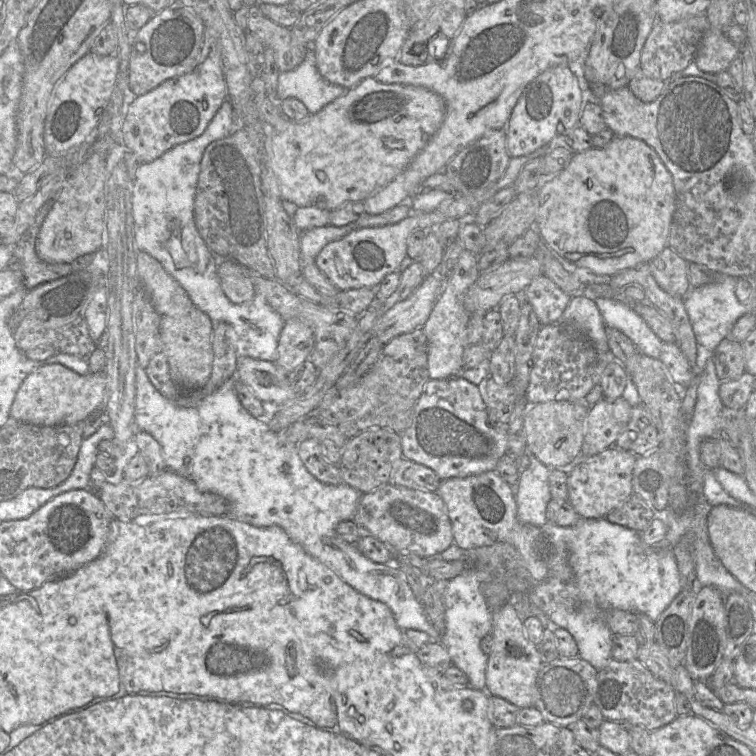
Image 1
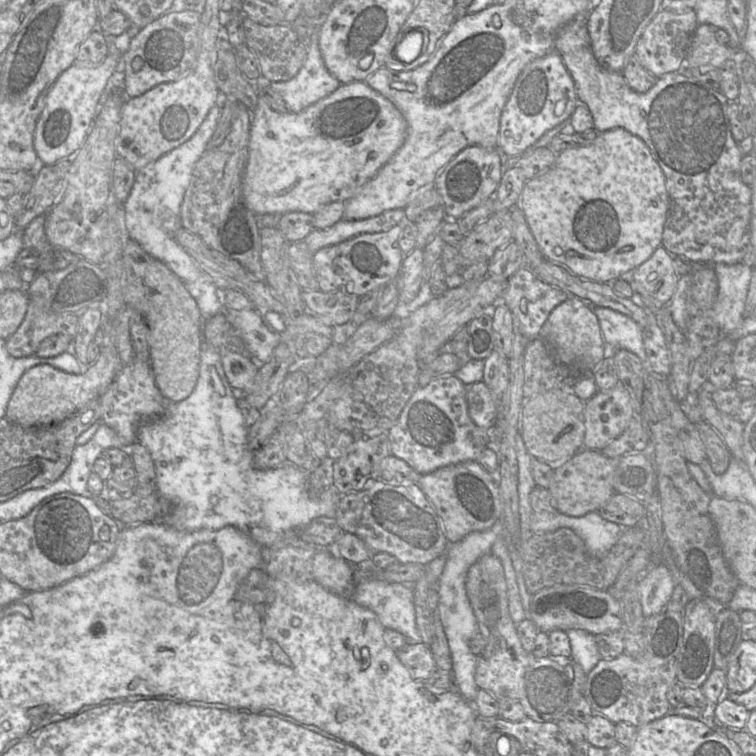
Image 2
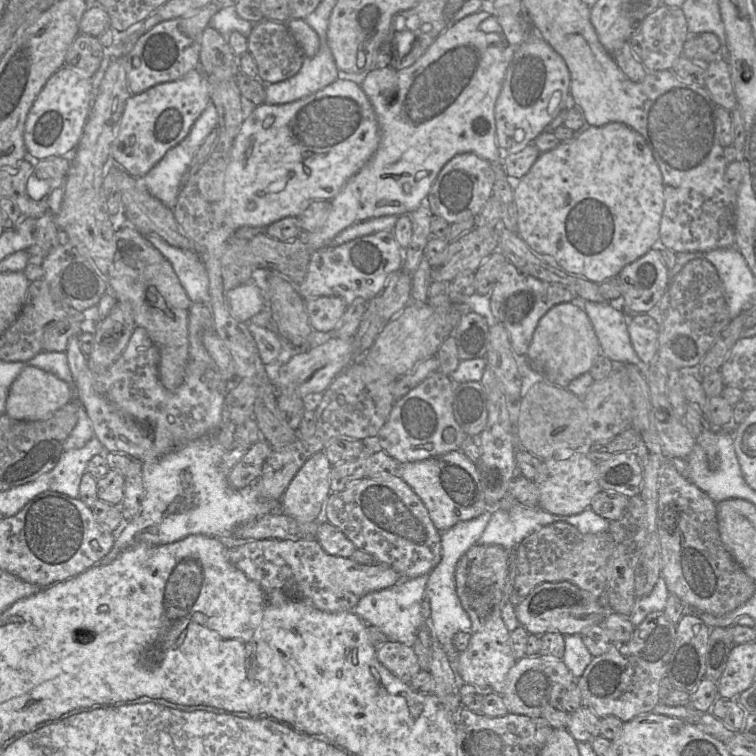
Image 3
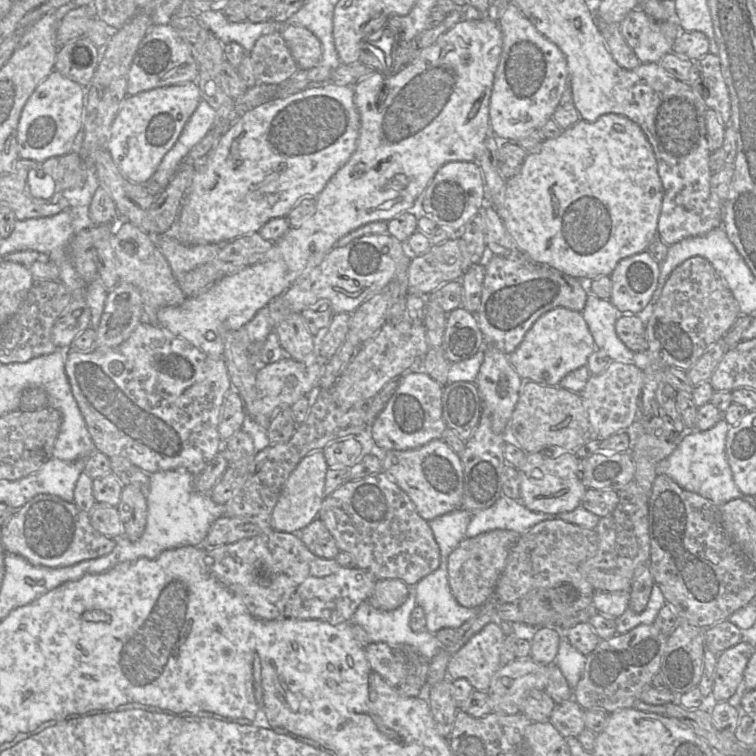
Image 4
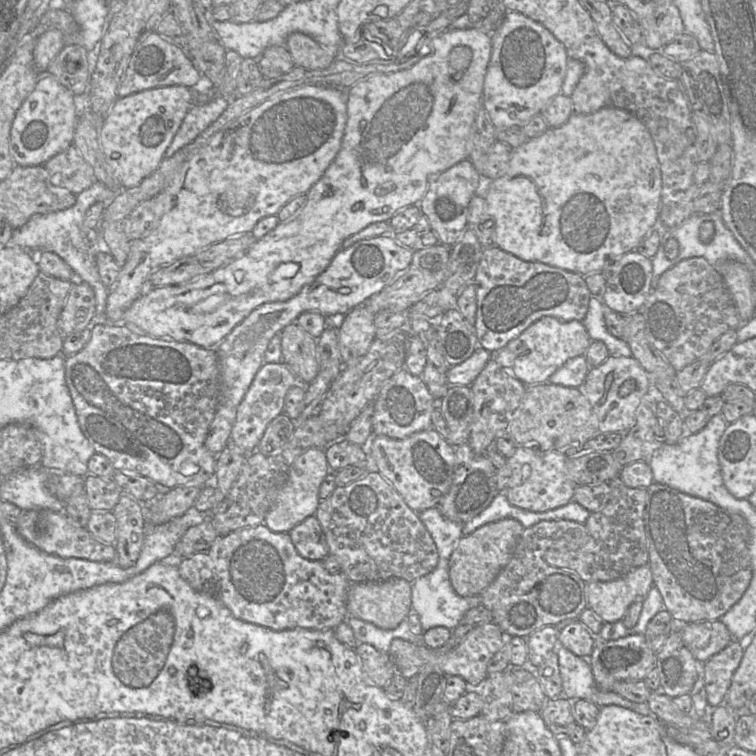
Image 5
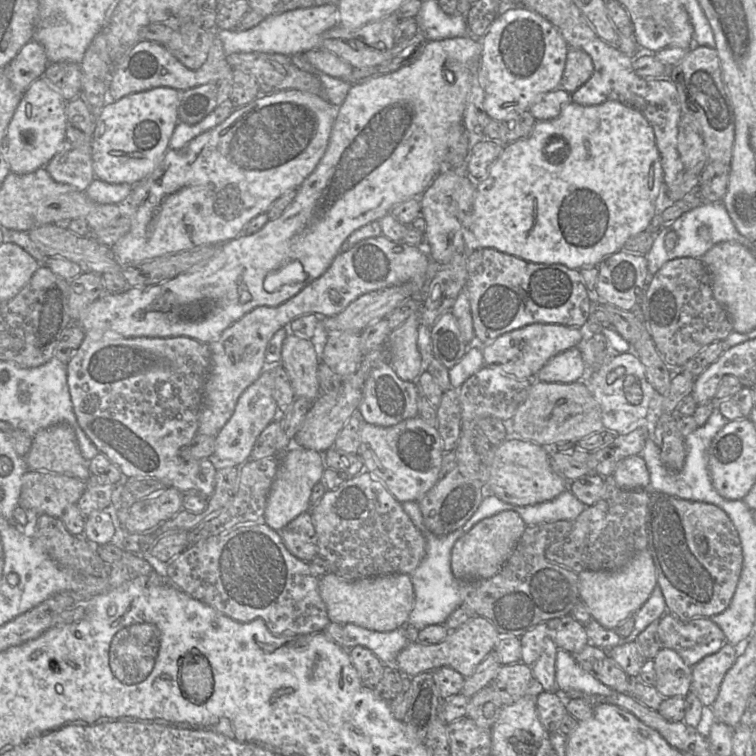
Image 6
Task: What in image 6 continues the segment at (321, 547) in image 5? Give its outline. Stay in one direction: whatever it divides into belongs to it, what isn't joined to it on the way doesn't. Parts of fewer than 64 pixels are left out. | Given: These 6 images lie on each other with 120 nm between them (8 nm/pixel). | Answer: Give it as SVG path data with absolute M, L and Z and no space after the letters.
M310 511L301 513L279 532L288 551L298 559L309 563L318 555L318 543Z

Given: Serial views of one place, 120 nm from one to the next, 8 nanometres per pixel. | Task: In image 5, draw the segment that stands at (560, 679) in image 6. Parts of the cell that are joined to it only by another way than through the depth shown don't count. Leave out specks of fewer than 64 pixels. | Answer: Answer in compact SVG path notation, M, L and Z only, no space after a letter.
M562 645L556 648L563 695L574 701L583 699L599 707L617 705L631 709L644 716L654 716L647 703L635 703L613 691L601 690L594 679L589 660L573 654Z

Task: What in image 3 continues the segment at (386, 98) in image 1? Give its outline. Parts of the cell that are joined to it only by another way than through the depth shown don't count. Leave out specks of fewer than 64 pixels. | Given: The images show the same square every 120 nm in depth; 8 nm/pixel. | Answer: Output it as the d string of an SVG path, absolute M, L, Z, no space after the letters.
M340 76L322 90L297 101L258 105L244 119L234 140L225 172L223 194L213 205L215 220L237 230L244 226L267 228L283 218L299 217L312 202L331 201L371 158L379 141L377 117L359 84L359 78Z

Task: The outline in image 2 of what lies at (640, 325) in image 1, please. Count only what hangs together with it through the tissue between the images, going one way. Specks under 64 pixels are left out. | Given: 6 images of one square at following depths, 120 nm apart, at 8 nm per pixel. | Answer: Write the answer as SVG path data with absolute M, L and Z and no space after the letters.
M587 299L581 300L597 316L603 339L610 351L628 350L648 365L643 342L643 328L636 321L611 308L597 306Z

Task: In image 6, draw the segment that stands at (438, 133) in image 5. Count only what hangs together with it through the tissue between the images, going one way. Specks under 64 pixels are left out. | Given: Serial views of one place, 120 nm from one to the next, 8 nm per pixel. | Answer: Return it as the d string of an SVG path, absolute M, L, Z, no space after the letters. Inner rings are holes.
M472 35L437 41L428 41L421 56L411 65L402 67L391 73L377 75L352 84L345 100L336 110L336 117L323 157L314 171L298 187L294 200L280 217L269 220L256 233L242 233L237 238L221 244L218 246L215 255L205 265L191 272L179 274L168 281L152 286L129 287L127 290L119 294L105 293L82 312L80 319L76 324L79 325L85 332L93 329L111 330L124 337L162 338L186 336L196 339L204 344L210 344L216 340L225 329L253 309L260 306L276 307L286 302L299 293L306 285L325 273L334 258L340 252L342 243L354 231L369 222L381 219L383 216L390 213L391 209L397 204L410 198L419 198L436 175L443 170L443 159L449 147L450 133L456 124L463 123L463 114L470 91L471 78L472 75L479 70L481 55L482 40L475 38ZM448 60L453 61L450 67L446 65ZM445 69L450 70L454 74L454 82L452 84L449 84L443 76L443 71Z

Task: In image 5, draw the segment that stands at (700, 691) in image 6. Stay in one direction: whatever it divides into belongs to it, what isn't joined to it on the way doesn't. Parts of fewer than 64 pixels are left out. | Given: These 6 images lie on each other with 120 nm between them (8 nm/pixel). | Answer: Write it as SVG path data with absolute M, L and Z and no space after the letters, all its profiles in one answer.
M732 640L721 652L701 665L707 701L712 706L725 704L734 672L740 665L744 649L737 640Z

